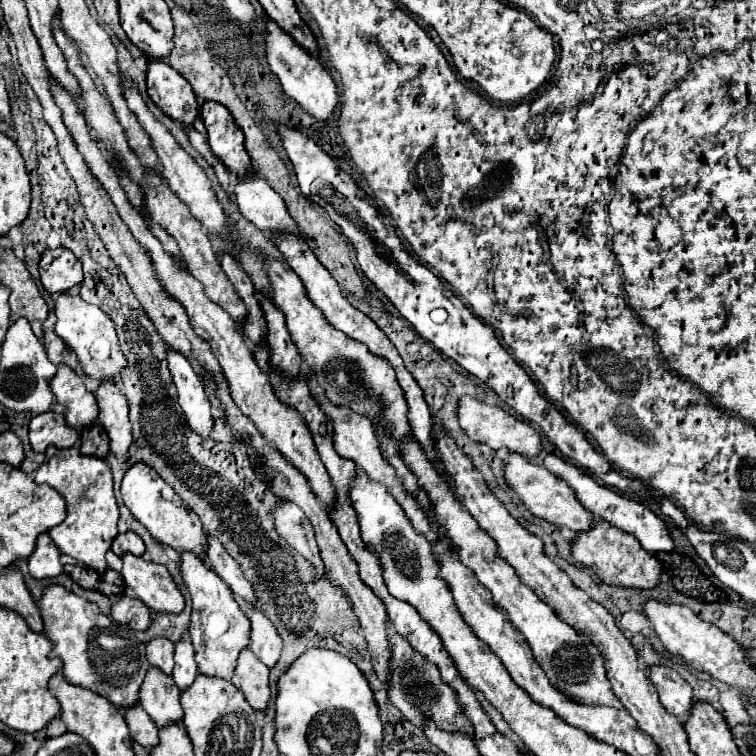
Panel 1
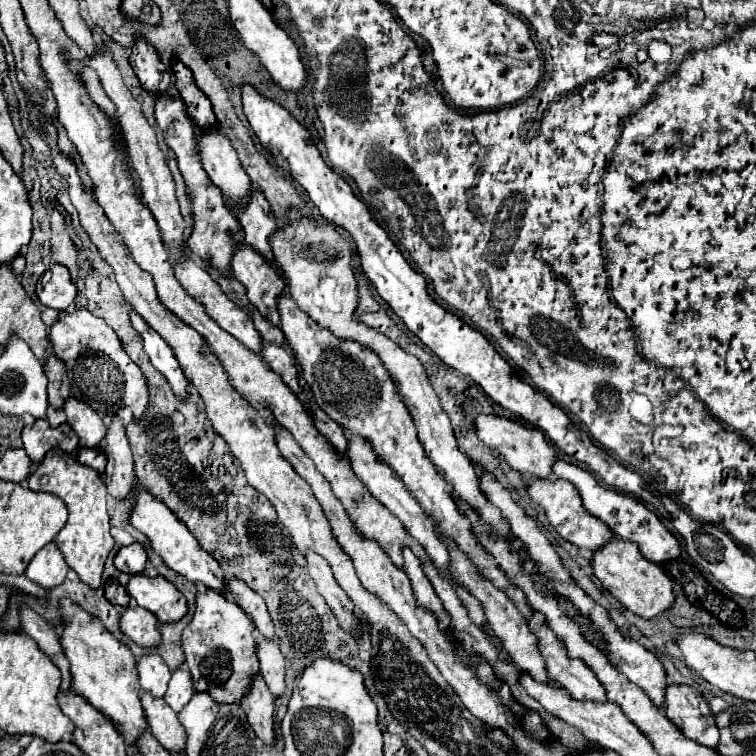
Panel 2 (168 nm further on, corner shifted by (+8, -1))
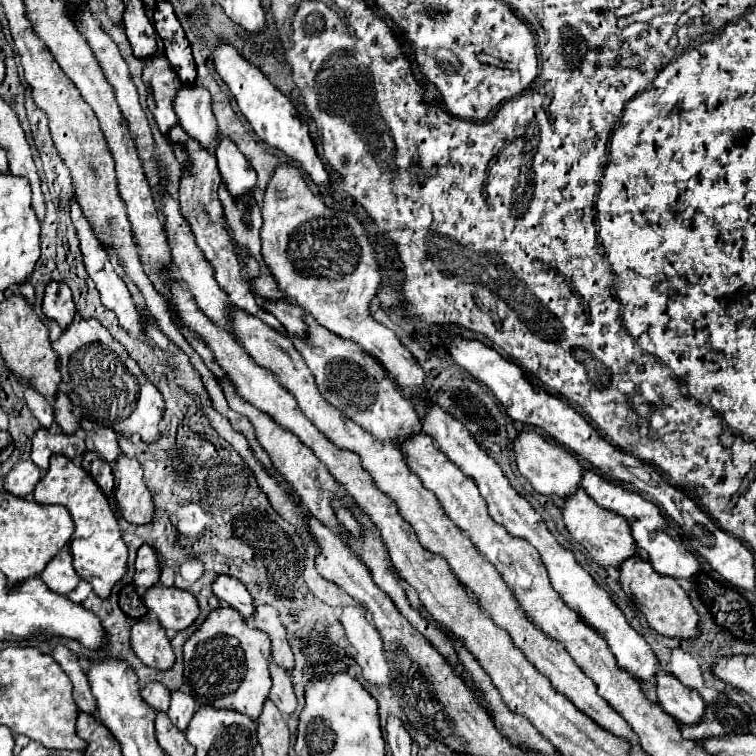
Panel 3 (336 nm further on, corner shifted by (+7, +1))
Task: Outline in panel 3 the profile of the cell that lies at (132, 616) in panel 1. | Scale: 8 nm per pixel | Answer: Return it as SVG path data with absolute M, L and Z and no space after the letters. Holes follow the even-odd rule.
M135 619L131 627L131 647L137 653L137 657L149 667L169 669L175 663L171 643L157 619Z

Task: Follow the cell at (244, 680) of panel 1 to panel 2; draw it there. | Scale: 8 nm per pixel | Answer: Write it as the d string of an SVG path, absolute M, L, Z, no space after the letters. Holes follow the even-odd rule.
M260 675L252 683L252 691L244 697L244 703L240 703L240 707L244 709L256 737L262 739L266 747L272 747L278 741L274 731L274 695L268 691Z

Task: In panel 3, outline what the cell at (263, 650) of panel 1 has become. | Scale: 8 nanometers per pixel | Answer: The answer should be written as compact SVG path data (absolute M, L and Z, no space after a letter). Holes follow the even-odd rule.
M269 665L269 671L271 671L271 679L273 679L273 687L271 687L271 693L269 693L269 699L277 705L277 709L289 717L295 709L297 709L297 699L295 699L295 693L293 693L293 685L291 685L291 679L289 679L289 673L283 671L279 665Z

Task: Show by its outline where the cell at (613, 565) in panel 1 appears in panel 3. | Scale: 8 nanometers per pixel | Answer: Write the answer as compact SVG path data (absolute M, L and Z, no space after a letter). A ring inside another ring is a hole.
M639 555L625 559L619 565L619 585L625 591L625 595L629 595L635 603L635 607L639 611L643 611L647 623L659 633L659 635L667 635L667 637L695 637L697 631L697 621L699 615L693 609L687 593L683 591L683 587L673 579L673 577L665 577L661 573L657 573L651 563L647 559L641 559Z

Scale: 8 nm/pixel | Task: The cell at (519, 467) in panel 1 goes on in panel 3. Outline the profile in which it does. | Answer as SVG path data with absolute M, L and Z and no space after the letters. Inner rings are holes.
M579 487L573 495L563 499L561 515L565 521L565 529L571 533L571 537L587 549L587 553L601 565L601 567L619 567L625 559L635 555L635 541L631 537L629 525L623 517L617 513L611 513L607 509L601 509L595 505L595 501Z

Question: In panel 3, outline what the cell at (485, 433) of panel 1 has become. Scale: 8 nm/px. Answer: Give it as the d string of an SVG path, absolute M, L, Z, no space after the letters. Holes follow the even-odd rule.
M523 429L519 431L519 435L511 441L511 449L517 457L517 467L519 473L533 485L535 491L543 493L543 495L571 495L579 483L581 483L581 473L583 467L579 465L579 461L565 449L561 449L561 445L557 443L549 443L541 433L533 431L533 429Z

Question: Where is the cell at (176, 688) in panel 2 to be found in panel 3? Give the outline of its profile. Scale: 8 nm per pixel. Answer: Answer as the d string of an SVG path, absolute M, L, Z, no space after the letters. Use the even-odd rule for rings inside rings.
M173 691L171 693L171 705L169 705L169 719L173 721L175 727L179 727L181 731L187 729L191 717L195 713L195 699L189 693L183 691Z

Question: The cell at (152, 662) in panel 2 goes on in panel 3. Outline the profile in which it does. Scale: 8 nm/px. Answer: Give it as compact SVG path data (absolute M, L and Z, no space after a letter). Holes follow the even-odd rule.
M151 681L141 689L141 697L155 709L155 711L167 711L169 707L169 689L159 683L159 681Z

